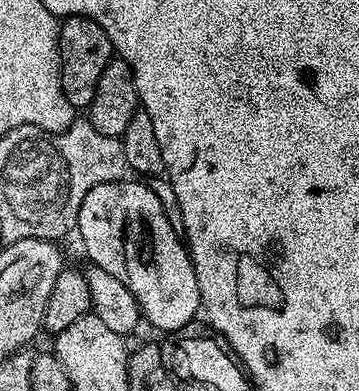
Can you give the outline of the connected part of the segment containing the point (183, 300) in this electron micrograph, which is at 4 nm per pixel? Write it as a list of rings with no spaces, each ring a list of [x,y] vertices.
[[[121,178],[94,186],[94,190],[82,198],[82,206],[76,215],[75,231],[80,232],[80,240],[88,251],[87,259],[106,270],[106,274],[114,274],[114,278],[118,278],[118,282],[122,282],[122,286],[134,294],[141,317],[147,323],[149,320],[154,327],[161,328],[161,333],[167,334],[197,319],[201,311],[198,278],[194,274],[192,257],[185,241],[177,228],[170,226],[167,221],[162,202],[155,197],[147,183],[128,179]]]

